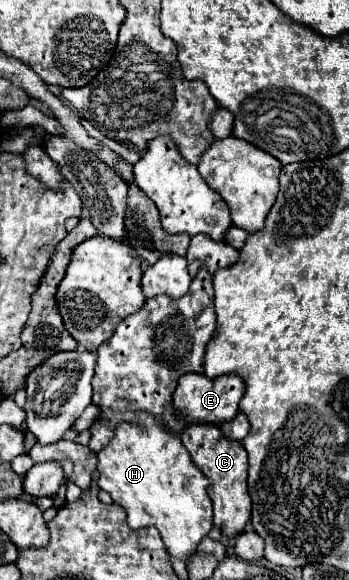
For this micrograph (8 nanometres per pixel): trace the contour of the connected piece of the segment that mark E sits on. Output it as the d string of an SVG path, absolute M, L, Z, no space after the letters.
M188 372L188 376L180 376L176 392L174 392L174 406L178 408L178 412L184 416L188 416L188 422L210 422L210 424L220 424L226 420L232 420L238 414L238 404L242 400L244 394L244 380L240 380L240 376L218 376L216 380L204 376L204 374L196 374L196 372Z

